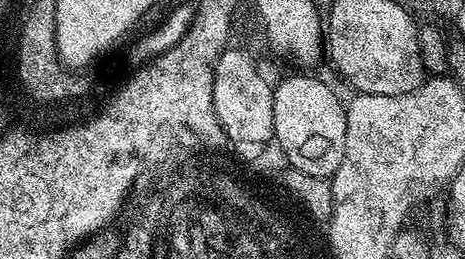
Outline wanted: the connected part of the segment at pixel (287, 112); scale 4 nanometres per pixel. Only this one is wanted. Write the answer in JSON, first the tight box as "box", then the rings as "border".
{"box":[272,72,346,179],"border":[[[296,72],[293,78],[284,78],[275,83],[272,99],[274,100],[274,142],[282,153],[288,157],[287,165],[293,170],[301,170],[303,174],[331,179],[338,164],[342,164],[342,156],[346,148],[346,106],[340,98],[324,82],[316,78],[307,78],[307,73]]]}

